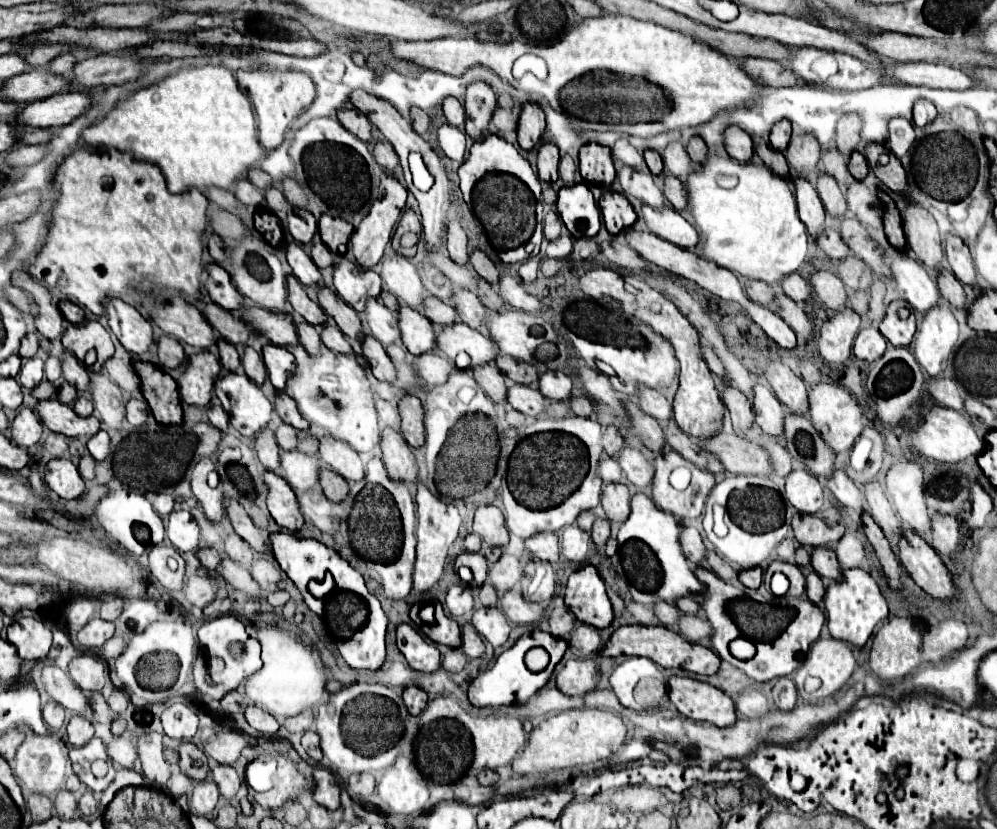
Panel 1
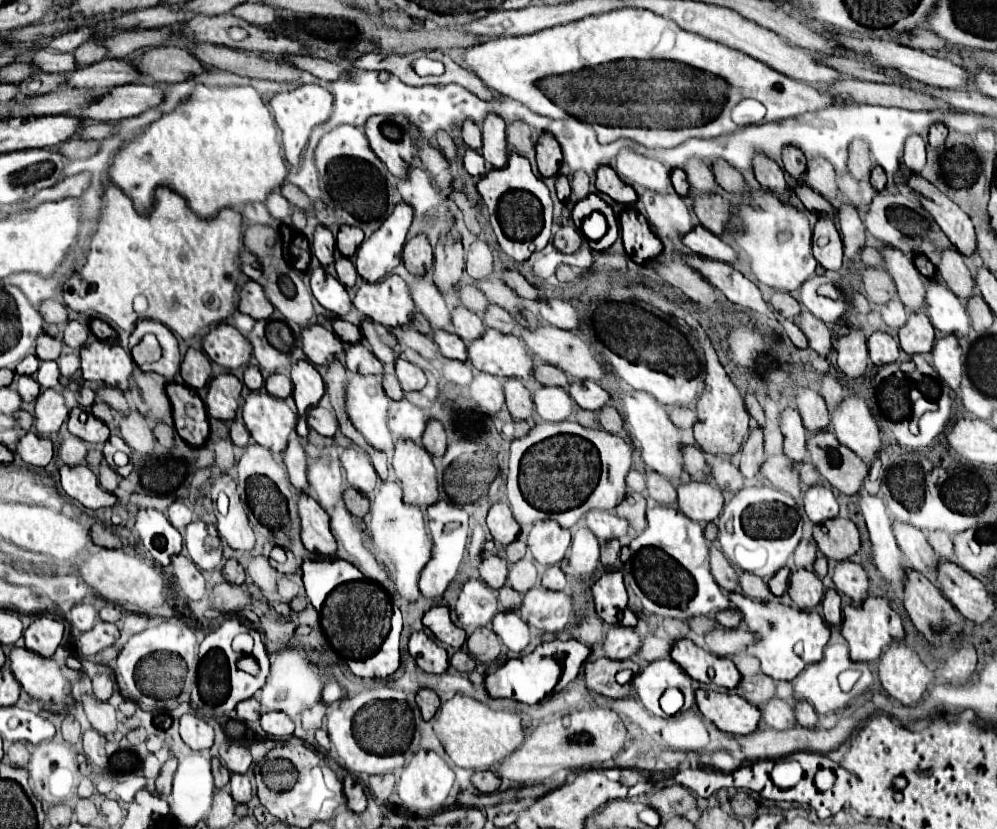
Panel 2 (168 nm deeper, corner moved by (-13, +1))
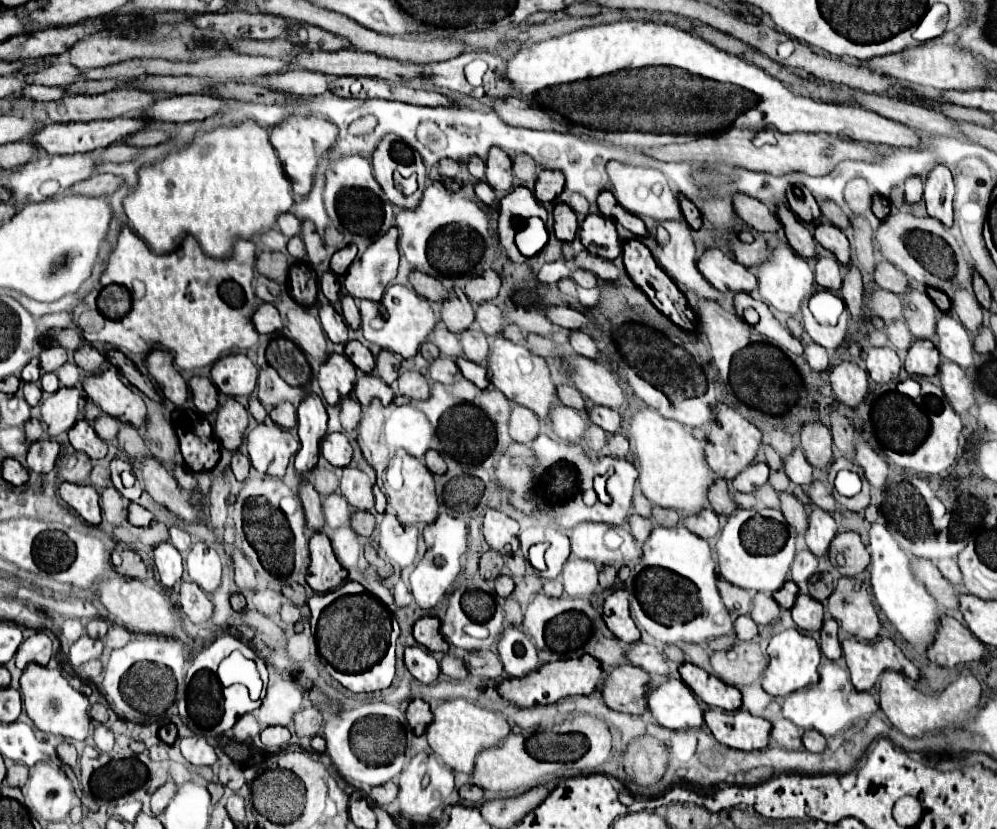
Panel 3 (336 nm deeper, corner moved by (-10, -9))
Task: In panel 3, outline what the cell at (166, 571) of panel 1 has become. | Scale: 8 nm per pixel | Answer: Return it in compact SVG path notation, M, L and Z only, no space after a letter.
M181 581L179 603L181 603L181 609L185 611L185 615L193 623L203 623L213 613L213 605L211 605L209 597L199 589L197 583L191 583L191 581Z

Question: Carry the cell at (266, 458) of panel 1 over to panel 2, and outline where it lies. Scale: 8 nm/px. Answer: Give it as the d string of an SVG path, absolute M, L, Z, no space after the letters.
M290 439L288 447L284 451L284 463L288 467L288 475L290 475L290 483L306 493L308 491L308 479L306 479L306 453L304 447L298 439Z

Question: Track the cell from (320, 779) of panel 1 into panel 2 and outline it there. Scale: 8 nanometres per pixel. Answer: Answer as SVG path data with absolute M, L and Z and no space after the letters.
M348 775L344 779L344 795L346 795L346 801L348 801L348 807L354 811L354 813L362 813L368 805L366 801L366 793L362 789L362 785L352 777Z

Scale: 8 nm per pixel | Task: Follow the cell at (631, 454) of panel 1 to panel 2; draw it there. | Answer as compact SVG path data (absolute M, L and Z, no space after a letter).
M648 473L648 493L660 505L676 503L676 489L674 489L674 485L666 477L662 477L658 473Z

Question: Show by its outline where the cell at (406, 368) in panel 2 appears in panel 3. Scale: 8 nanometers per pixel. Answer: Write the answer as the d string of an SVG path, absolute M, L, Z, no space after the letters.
M405 371L397 379L397 389L401 395L409 399L427 399L429 397L429 383L427 379L417 371Z

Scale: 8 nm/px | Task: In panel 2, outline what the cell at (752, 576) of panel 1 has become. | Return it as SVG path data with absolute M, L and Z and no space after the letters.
M784 567L784 569L780 569L770 581L768 581L768 585L770 585L770 591L774 593L774 595L784 595L786 593L786 585L788 585L788 577L790 577L790 569L788 567Z

